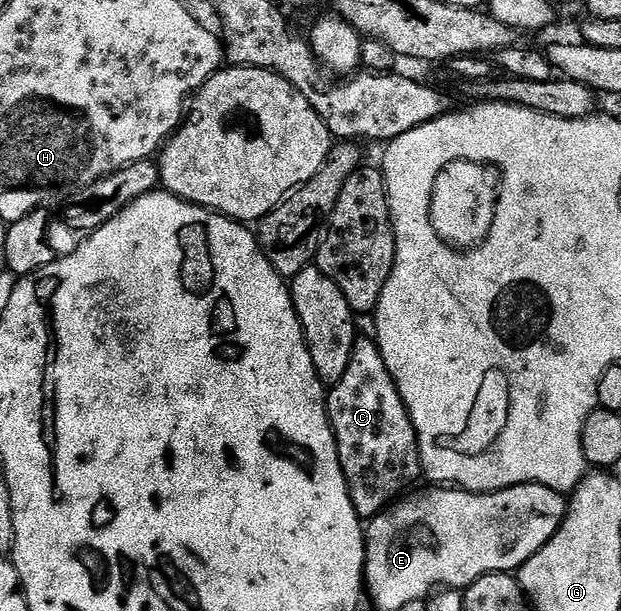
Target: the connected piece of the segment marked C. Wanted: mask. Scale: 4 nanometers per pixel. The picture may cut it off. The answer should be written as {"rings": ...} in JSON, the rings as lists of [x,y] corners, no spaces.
{"rings":[[[356,339],[349,370],[345,370],[341,382],[330,385],[327,416],[331,419],[347,489],[360,518],[376,516],[404,491],[402,488],[410,480],[420,479],[415,427],[374,339]]]}

